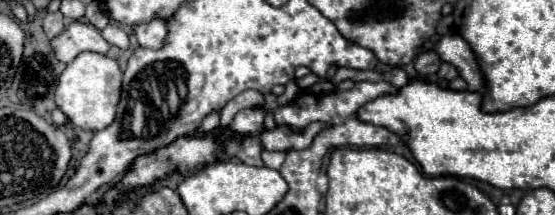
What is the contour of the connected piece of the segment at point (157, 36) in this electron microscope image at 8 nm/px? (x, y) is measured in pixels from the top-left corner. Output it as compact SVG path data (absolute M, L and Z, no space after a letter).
M153 19L153 23L143 23L141 27L135 27L135 37L141 47L161 49L167 39L167 23L161 19Z

